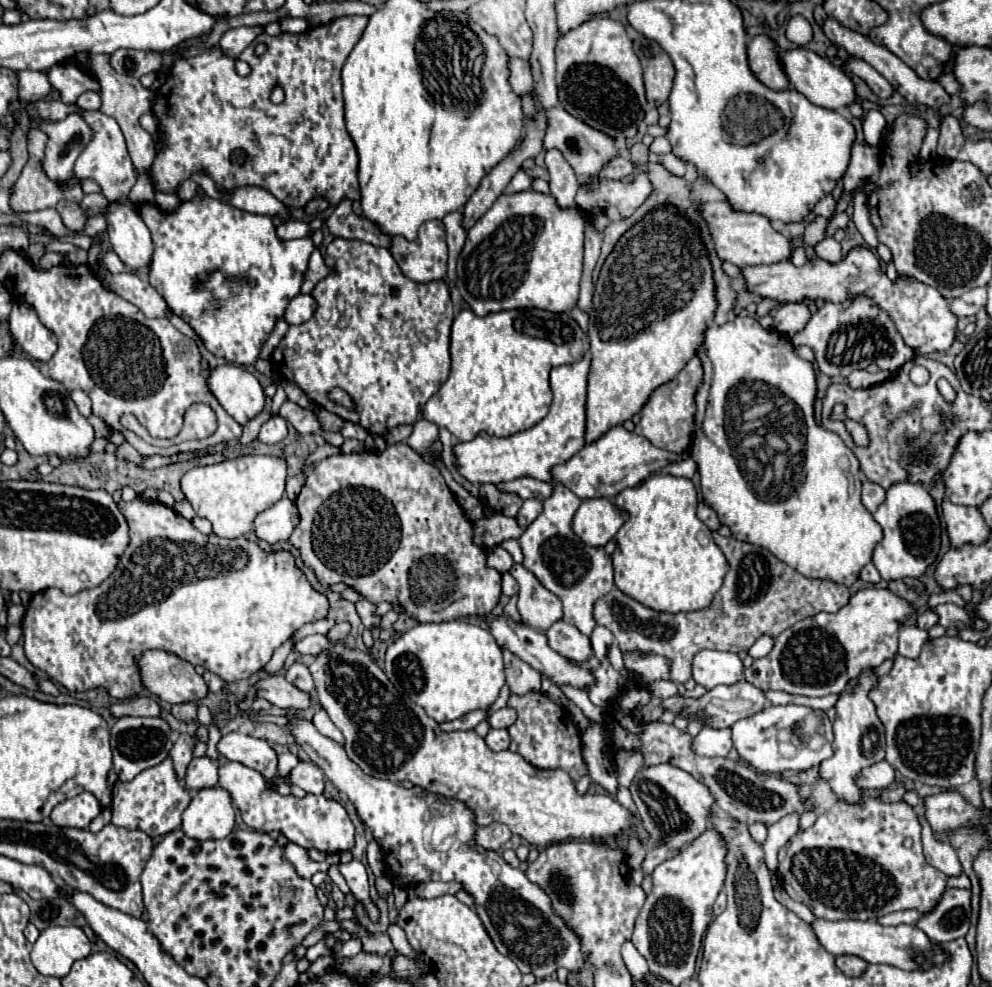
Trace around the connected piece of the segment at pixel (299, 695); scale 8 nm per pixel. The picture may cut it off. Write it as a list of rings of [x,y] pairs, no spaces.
[[[284,673],[264,675],[256,683],[256,691],[262,699],[270,701],[280,709],[308,709],[310,705],[310,695],[288,683]]]

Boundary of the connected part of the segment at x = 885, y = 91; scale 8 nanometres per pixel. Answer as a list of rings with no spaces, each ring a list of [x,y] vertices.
[[[850,59],[844,67],[850,69],[854,75],[862,77],[862,79],[868,83],[868,87],[870,87],[878,97],[882,97],[882,99],[892,97],[892,93],[894,93],[892,85],[890,85],[890,83],[888,83],[872,65],[864,63],[862,59]]]

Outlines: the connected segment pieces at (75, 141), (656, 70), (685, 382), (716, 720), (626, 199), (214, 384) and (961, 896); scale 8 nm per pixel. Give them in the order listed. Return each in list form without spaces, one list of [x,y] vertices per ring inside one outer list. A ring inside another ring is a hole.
[[[74,111],[66,119],[40,125],[48,133],[44,171],[56,183],[66,183],[74,177],[74,161],[92,139],[82,113]]]
[[[646,37],[634,39],[634,53],[640,59],[644,71],[644,89],[650,105],[660,107],[668,101],[672,83],[674,83],[674,65],[666,51]]]
[[[696,355],[686,363],[686,367],[672,381],[656,387],[640,411],[638,433],[660,449],[668,449],[672,453],[686,453],[690,449],[692,431],[694,431],[694,413],[696,413],[694,395],[702,385],[702,375],[704,369]]]
[[[740,681],[736,685],[718,685],[710,691],[706,691],[702,697],[698,699],[692,699],[692,697],[684,697],[684,695],[674,695],[674,697],[666,697],[662,699],[660,707],[664,711],[674,711],[676,715],[680,717],[690,717],[694,721],[704,721],[706,727],[712,727],[712,729],[724,729],[724,727],[732,727],[732,723],[736,723],[738,719],[742,717],[748,717],[748,715],[754,715],[762,709],[766,709],[770,703],[768,699],[764,697],[764,691],[762,689],[756,689],[754,685],[750,685],[748,681]]]
[[[640,173],[632,183],[622,181],[600,181],[592,183],[588,187],[580,187],[580,209],[592,211],[600,207],[616,209],[622,217],[630,217],[638,205],[650,195],[652,185],[646,177],[646,173]]]
[[[236,365],[214,367],[208,377],[208,385],[220,405],[240,423],[248,423],[258,413],[262,413],[266,395],[258,379],[248,371]]]
[[[946,889],[936,909],[924,915],[918,927],[936,943],[964,937],[970,927],[970,897],[968,889]]]

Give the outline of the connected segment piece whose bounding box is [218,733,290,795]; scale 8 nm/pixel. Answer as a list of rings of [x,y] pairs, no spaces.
[[[228,733],[218,743],[218,751],[228,761],[238,761],[246,767],[260,771],[264,777],[272,777],[278,781],[278,791],[282,795],[290,793],[290,787],[284,783],[284,777],[278,773],[278,755],[272,745],[264,739],[256,739],[252,735]]]

